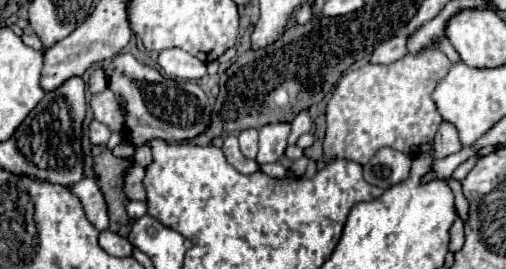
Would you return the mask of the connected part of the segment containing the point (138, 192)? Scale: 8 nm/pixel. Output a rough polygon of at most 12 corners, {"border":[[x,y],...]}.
{"border":[[141,145],[135,155],[143,155],[127,171],[127,199],[145,201],[143,177],[151,165],[151,147]]}

